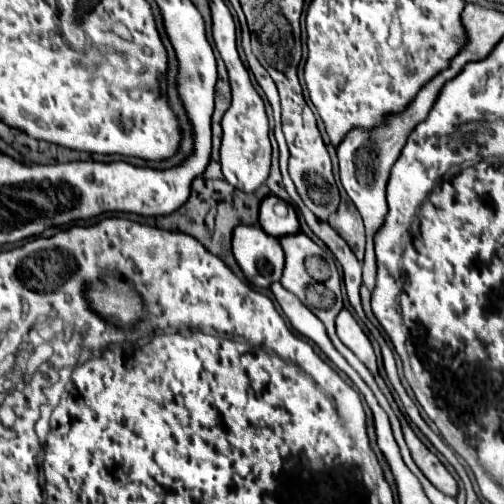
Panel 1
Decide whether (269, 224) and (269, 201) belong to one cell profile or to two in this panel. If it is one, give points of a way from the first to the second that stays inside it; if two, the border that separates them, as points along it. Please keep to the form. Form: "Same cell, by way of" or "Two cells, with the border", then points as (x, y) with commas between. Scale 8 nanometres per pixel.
Same cell, by way of (270, 214)

